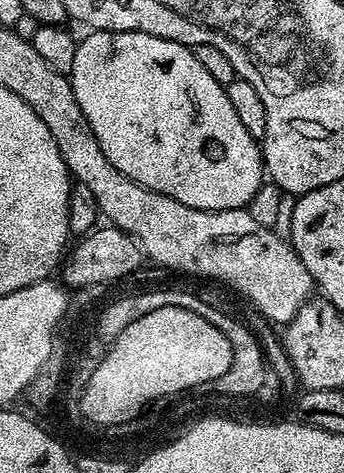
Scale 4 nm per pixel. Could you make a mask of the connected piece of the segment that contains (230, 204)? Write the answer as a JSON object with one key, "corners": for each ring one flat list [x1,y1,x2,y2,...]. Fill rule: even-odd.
{"corners":[[92,30,75,44,69,78,77,105,89,121,101,153,109,157,109,165,143,187,193,209,224,211,246,208,265,181,260,140,249,137,229,102,226,86,213,81,194,50,185,44,136,31]]}

